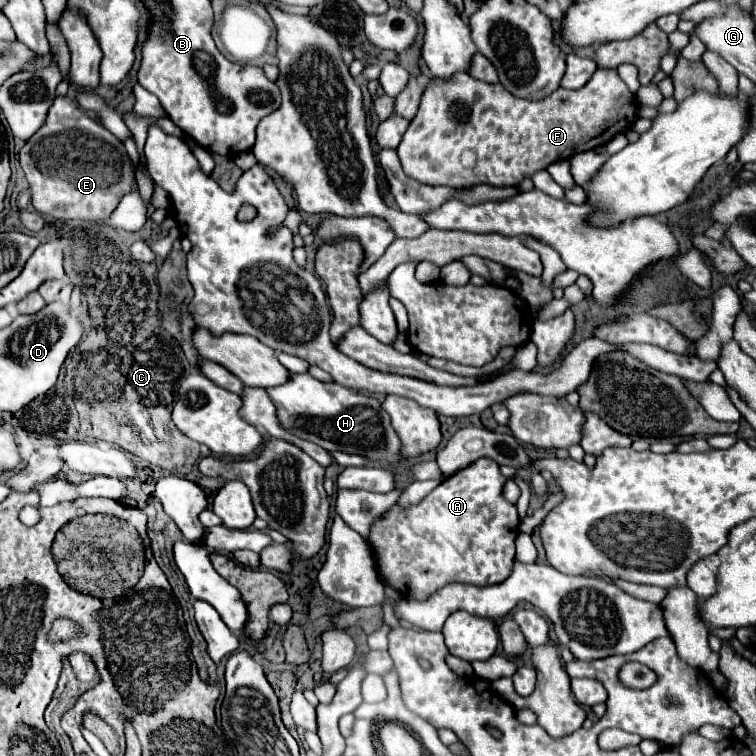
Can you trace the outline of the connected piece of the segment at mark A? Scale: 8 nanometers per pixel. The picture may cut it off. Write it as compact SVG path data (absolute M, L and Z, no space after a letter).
M487 457L483 459L477 459L475 463L471 463L467 469L461 469L459 473L451 475L449 479L441 481L421 503L409 507L409 509L401 509L401 507L393 507L389 513L385 513L379 521L375 521L373 529L371 529L371 547L373 547L373 555L375 555L375 561L377 561L377 569L379 573L403 595L403 597L411 597L411 599L425 599L429 595L433 595L437 589L441 589L443 585L447 583L455 583L455 581L461 581L461 583L467 583L471 581L473 585L479 585L479 587L487 587L487 585L495 585L495 583L503 583L509 575L511 575L511 565L515 561L515 537L519 533L519 515L517 515L517 507L513 503L509 503L505 497L503 497L503 487L507 483L507 477L501 475L499 471L499 465Z

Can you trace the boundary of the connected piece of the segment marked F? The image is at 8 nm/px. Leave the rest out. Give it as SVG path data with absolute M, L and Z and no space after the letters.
M597 69L589 83L577 91L557 89L547 95L543 101L519 99L507 93L503 85L475 81L467 73L457 73L455 77L443 81L433 79L423 91L421 105L409 129L405 131L397 155L407 177L423 185L445 185L453 189L465 189L471 185L499 185L499 187L517 187L527 175L547 169L551 163L569 159L581 151L591 151L601 145L607 145L613 135L621 133L637 119L637 99L629 93L627 85L619 79L615 69Z

